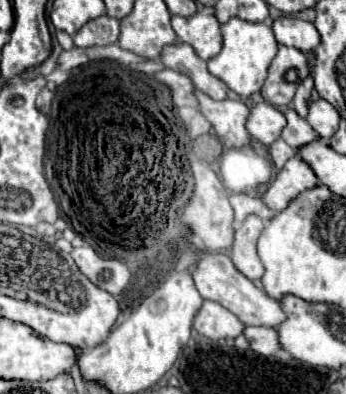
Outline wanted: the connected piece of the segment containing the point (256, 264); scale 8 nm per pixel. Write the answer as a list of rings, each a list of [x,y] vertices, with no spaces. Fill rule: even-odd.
[[[249,215],[243,221],[243,225],[235,231],[231,261],[251,281],[261,279],[261,275],[263,275],[263,263],[255,249],[261,231],[263,231],[263,219],[259,219],[257,215]]]

